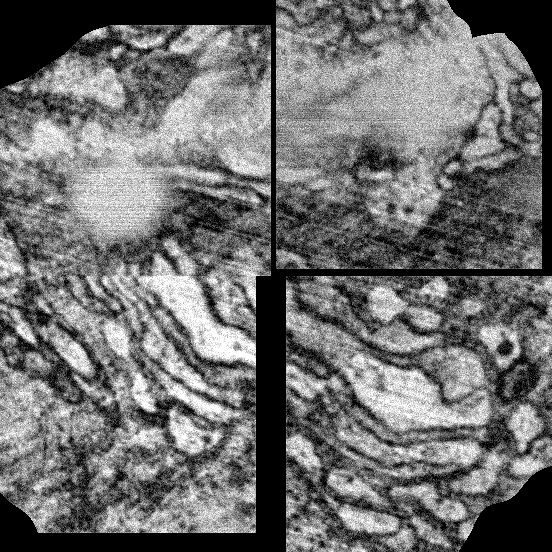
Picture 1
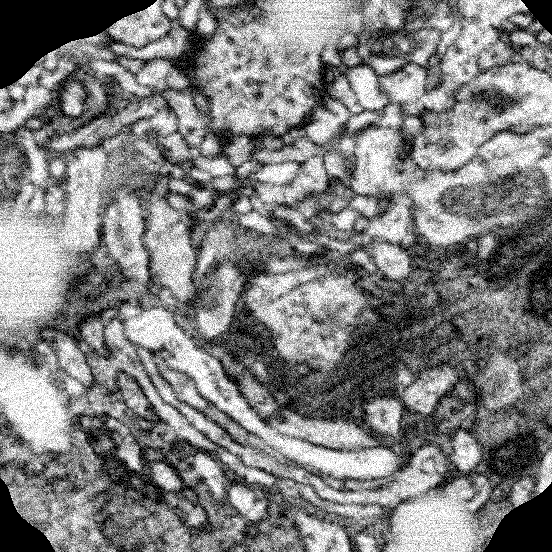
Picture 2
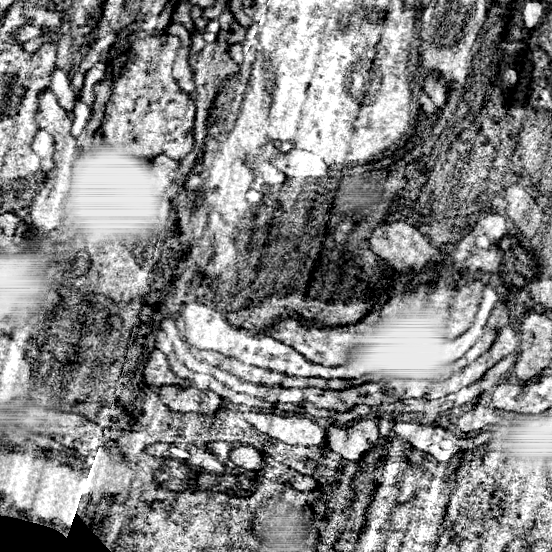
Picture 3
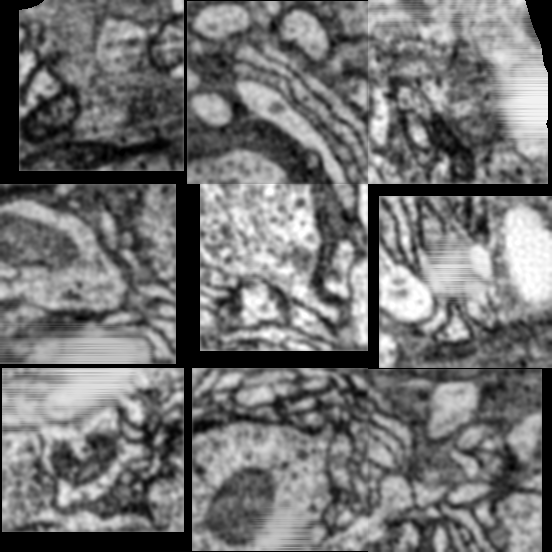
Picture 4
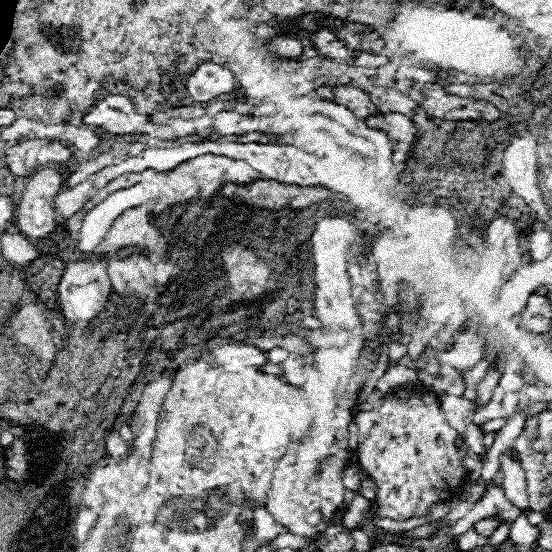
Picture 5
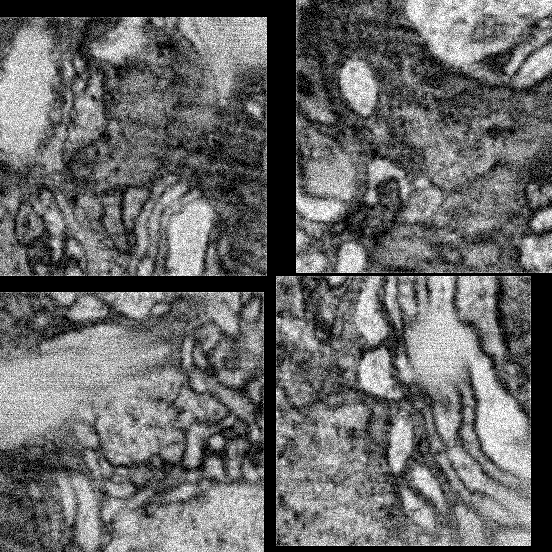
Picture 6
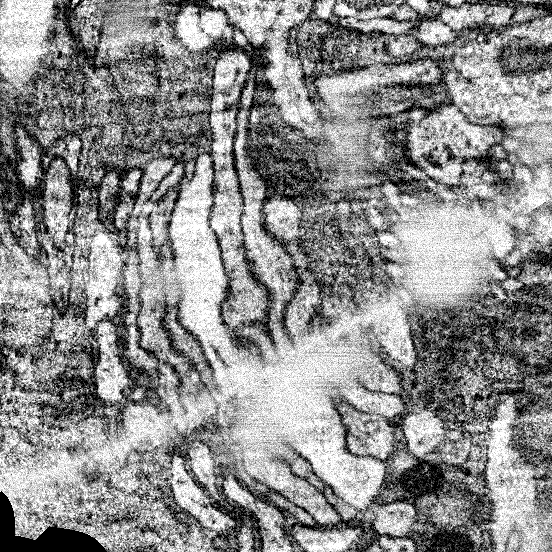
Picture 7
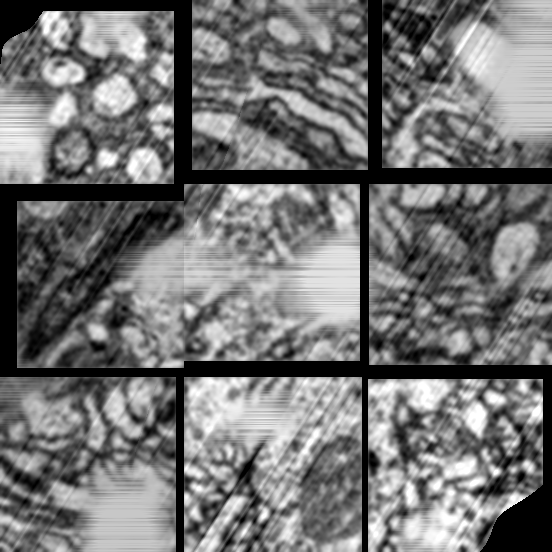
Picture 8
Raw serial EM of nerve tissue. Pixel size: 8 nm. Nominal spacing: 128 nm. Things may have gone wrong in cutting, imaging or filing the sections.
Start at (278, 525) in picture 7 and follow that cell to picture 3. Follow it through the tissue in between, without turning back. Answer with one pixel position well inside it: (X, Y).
(534, 398)

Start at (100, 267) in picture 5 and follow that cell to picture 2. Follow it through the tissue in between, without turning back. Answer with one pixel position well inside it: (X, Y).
(422, 395)

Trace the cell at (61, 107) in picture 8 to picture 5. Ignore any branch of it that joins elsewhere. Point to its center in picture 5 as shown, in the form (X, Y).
(17, 249)

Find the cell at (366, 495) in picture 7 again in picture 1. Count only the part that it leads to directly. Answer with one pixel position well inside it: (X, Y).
(405, 400)

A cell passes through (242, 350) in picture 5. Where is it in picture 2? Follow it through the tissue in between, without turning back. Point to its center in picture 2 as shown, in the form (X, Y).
(394, 261)

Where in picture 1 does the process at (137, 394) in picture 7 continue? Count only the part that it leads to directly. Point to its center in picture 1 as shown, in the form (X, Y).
(190, 439)

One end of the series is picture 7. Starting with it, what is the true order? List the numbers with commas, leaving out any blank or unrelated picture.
7, 1, 6, 3, 5, 2, 4, 8

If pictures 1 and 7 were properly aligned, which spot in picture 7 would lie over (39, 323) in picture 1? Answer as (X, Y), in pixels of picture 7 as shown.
(49, 209)

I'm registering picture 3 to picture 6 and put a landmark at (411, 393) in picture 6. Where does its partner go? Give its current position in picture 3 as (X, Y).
(370, 409)

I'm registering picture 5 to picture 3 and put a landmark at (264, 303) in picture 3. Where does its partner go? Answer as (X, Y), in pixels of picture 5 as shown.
(304, 225)

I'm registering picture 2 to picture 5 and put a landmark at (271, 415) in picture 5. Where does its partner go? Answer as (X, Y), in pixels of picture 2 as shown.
(367, 178)

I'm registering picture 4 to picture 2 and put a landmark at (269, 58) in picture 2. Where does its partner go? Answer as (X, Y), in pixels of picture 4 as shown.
(218, 496)

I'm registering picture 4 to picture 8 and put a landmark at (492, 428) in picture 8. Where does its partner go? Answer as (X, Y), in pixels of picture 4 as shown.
(401, 525)

